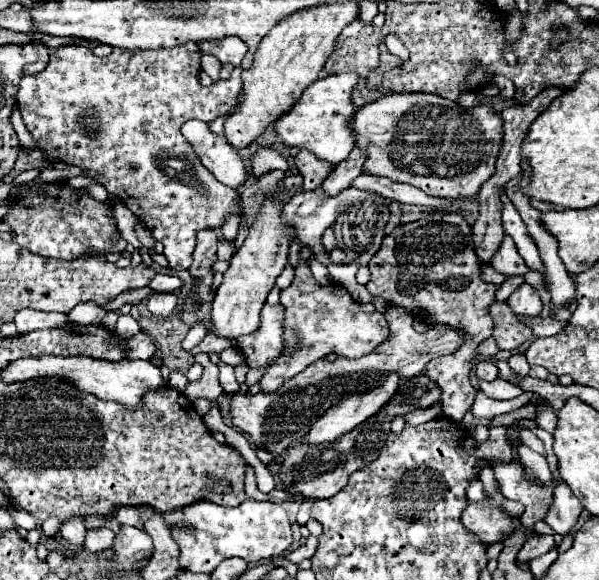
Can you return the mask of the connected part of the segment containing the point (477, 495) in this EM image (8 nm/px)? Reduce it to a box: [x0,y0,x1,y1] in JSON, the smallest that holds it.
[467,480,485,502]

